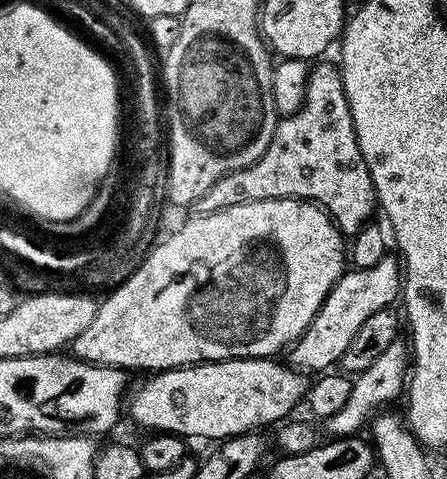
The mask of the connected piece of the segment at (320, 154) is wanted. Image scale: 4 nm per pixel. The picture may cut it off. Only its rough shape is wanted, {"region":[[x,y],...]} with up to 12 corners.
{"region":[[339,69],[304,102],[264,155],[194,204],[305,198],[351,236],[377,213]]}

